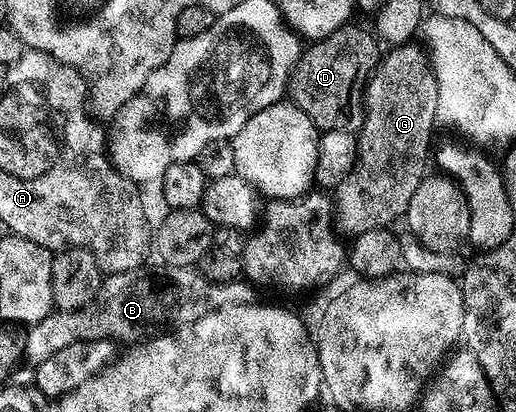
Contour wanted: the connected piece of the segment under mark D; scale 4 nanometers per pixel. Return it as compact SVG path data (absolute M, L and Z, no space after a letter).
M351 26L336 29L326 37L316 38L310 44L313 46L310 49L308 46L302 52L293 74L289 77L288 100L297 105L299 111L307 115L307 119L311 119L318 131L349 129L356 126L363 116L363 93L359 88L362 80L361 69L369 71L377 64L378 42L372 32L363 33Z

